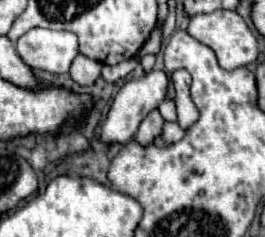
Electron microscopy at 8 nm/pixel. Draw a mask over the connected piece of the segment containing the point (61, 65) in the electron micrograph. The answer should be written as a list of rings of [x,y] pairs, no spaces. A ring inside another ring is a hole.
[[[32,28],[18,38],[16,52],[30,68],[64,74],[78,54],[78,38],[66,30]]]

